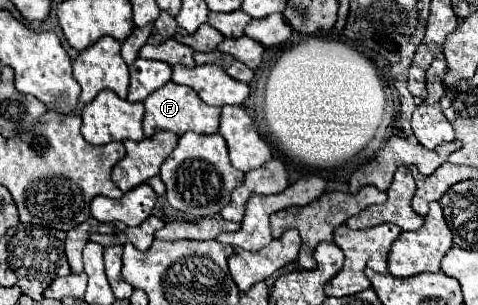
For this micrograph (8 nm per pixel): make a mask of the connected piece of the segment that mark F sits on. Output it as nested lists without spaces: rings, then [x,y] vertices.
[[[168,82],[162,88],[158,88],[156,92],[152,92],[146,100],[146,114],[144,114],[144,136],[152,136],[160,130],[170,130],[178,136],[182,136],[184,132],[192,130],[198,134],[214,134],[218,132],[218,120],[220,120],[220,108],[208,106],[200,100],[200,96],[196,96],[190,88]]]

